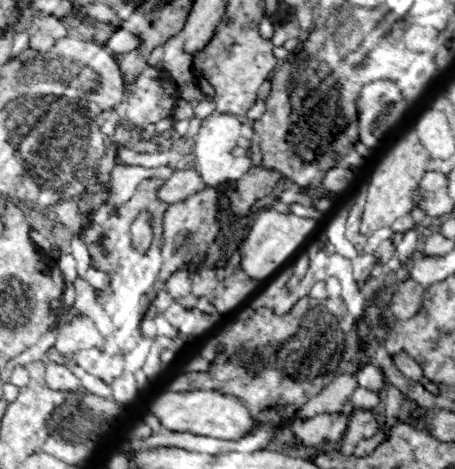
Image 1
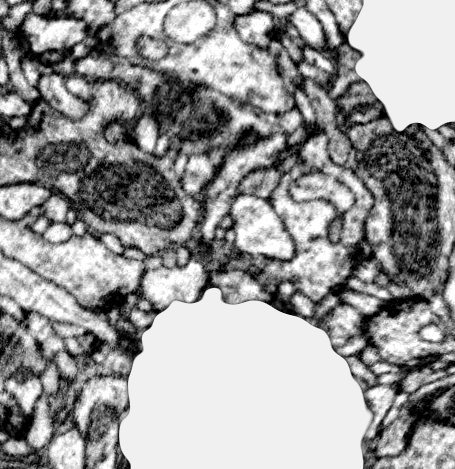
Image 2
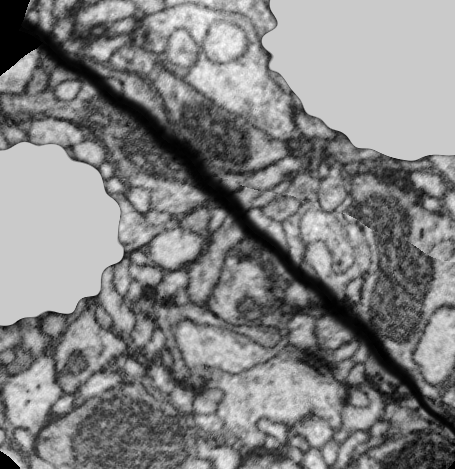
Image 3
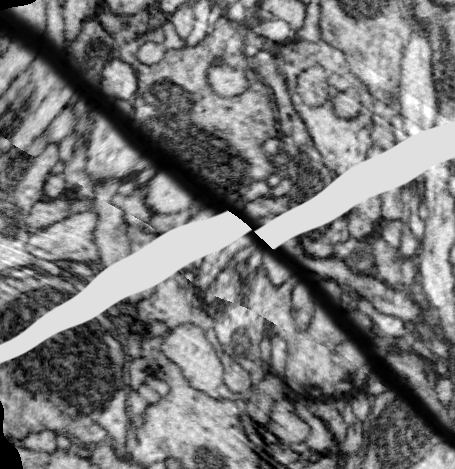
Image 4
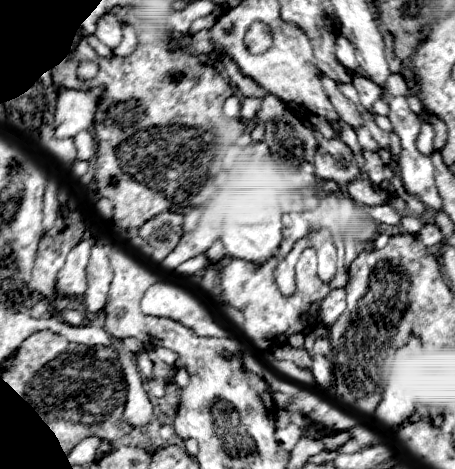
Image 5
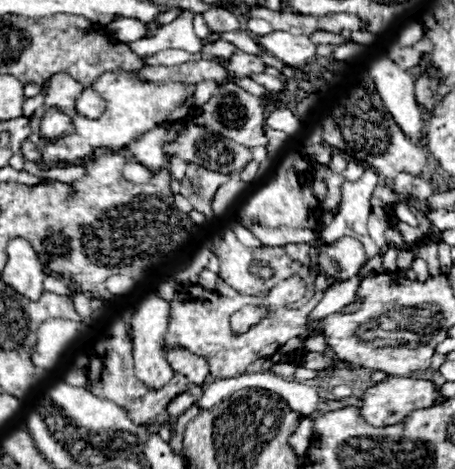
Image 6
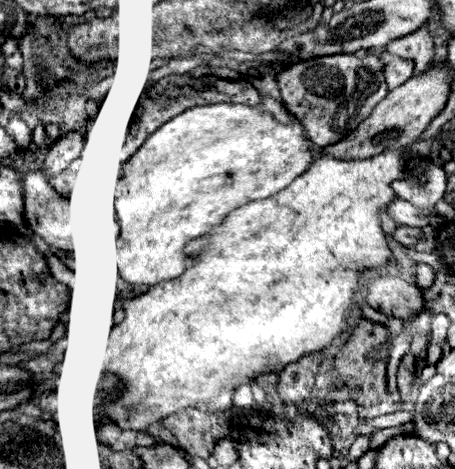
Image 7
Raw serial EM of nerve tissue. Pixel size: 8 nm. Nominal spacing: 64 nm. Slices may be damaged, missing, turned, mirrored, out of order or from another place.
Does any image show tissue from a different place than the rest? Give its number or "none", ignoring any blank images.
7

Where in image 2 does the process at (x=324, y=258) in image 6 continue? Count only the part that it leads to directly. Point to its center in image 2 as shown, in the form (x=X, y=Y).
(x=337, y=328)

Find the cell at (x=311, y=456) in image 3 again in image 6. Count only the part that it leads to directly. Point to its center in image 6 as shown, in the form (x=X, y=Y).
(x=454, y=371)

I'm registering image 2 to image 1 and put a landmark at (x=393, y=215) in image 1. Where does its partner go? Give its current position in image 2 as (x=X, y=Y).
(x=274, y=70)

